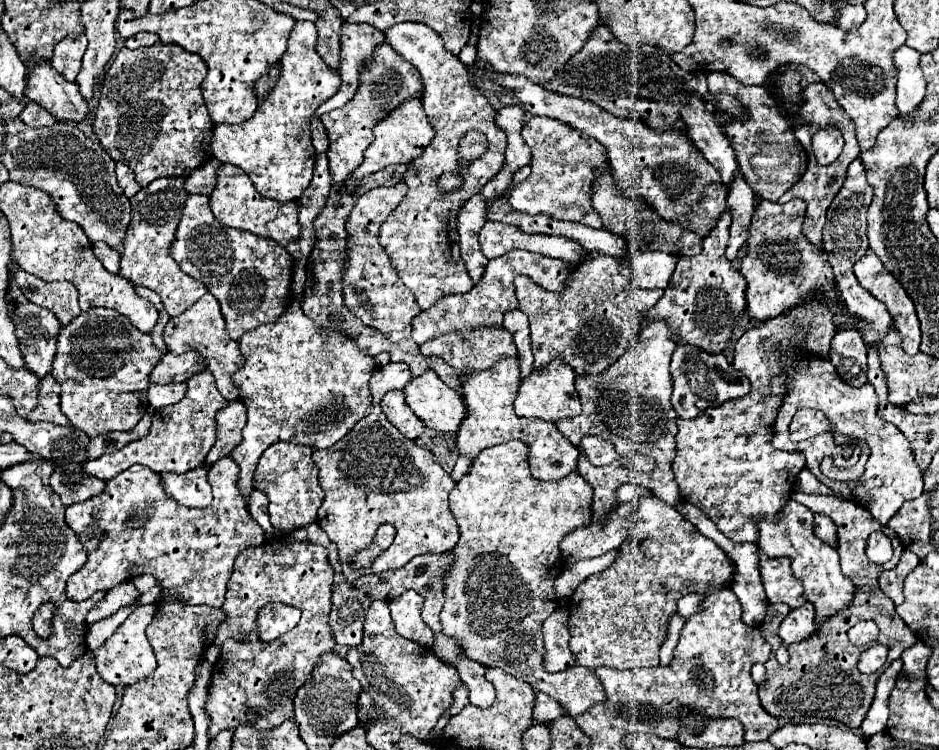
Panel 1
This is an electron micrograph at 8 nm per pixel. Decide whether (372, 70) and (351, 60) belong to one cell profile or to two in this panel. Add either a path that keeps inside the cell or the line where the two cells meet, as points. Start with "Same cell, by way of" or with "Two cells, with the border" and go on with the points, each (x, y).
Two cells, with the border (320, 118), (326, 112), (340, 109), (353, 98), (359, 86), (359, 75), (363, 65), (373, 58), (374, 50), (384, 42)

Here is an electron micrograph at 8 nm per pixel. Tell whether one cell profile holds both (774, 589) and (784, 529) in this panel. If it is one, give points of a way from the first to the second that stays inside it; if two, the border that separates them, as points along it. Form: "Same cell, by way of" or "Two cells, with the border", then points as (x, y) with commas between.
Two cells, with the border (759, 549), (769, 555), (769, 557), (789, 556), (789, 559), (792, 561), (793, 575), (803, 584), (804, 596), (808, 602)

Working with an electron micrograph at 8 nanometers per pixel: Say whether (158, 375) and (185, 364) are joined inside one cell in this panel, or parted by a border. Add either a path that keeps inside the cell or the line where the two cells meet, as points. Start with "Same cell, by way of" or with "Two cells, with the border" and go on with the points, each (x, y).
Same cell, by way of (172, 371)

